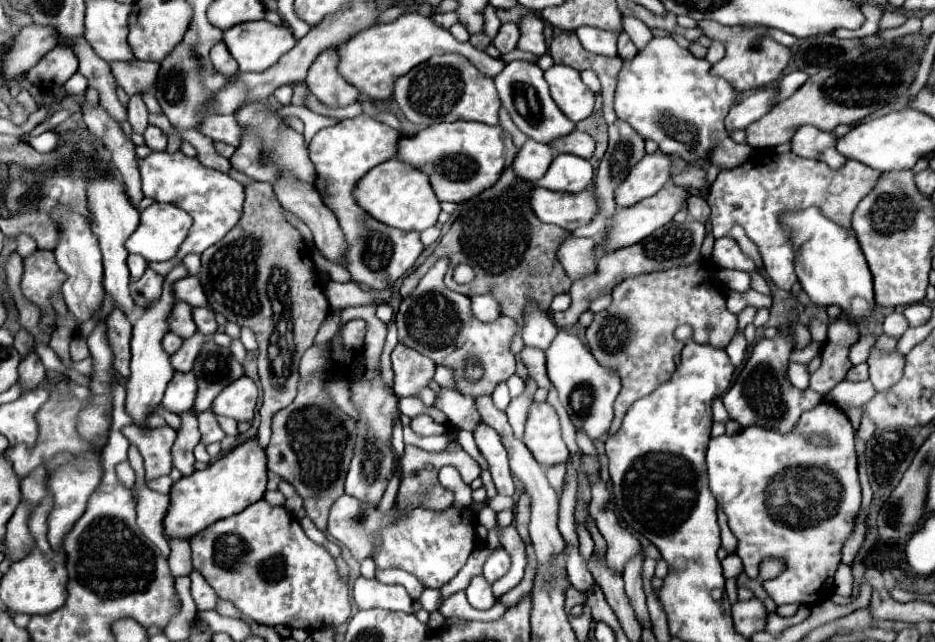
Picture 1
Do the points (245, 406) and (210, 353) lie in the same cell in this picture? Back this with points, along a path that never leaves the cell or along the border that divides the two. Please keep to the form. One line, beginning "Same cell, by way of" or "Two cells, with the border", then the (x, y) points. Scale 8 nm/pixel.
Two cells, with the border (212, 409), (215, 398), (231, 382), (235, 382), (235, 380), (244, 375)

